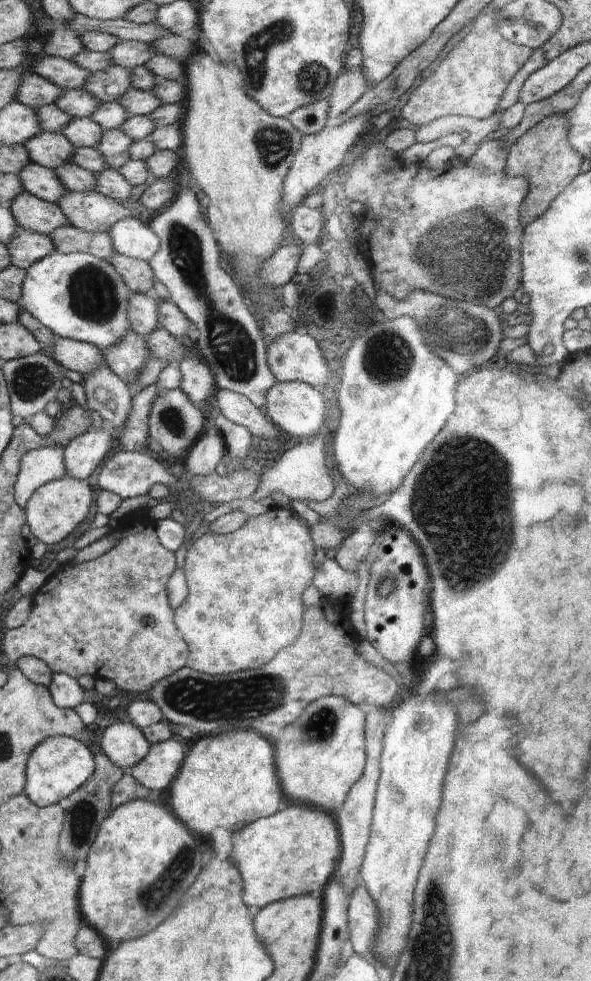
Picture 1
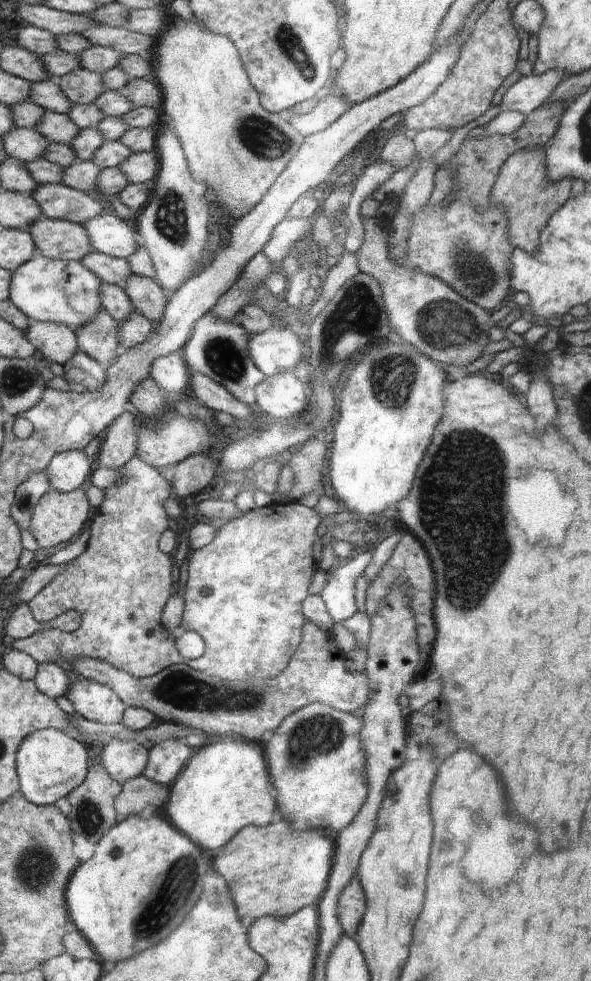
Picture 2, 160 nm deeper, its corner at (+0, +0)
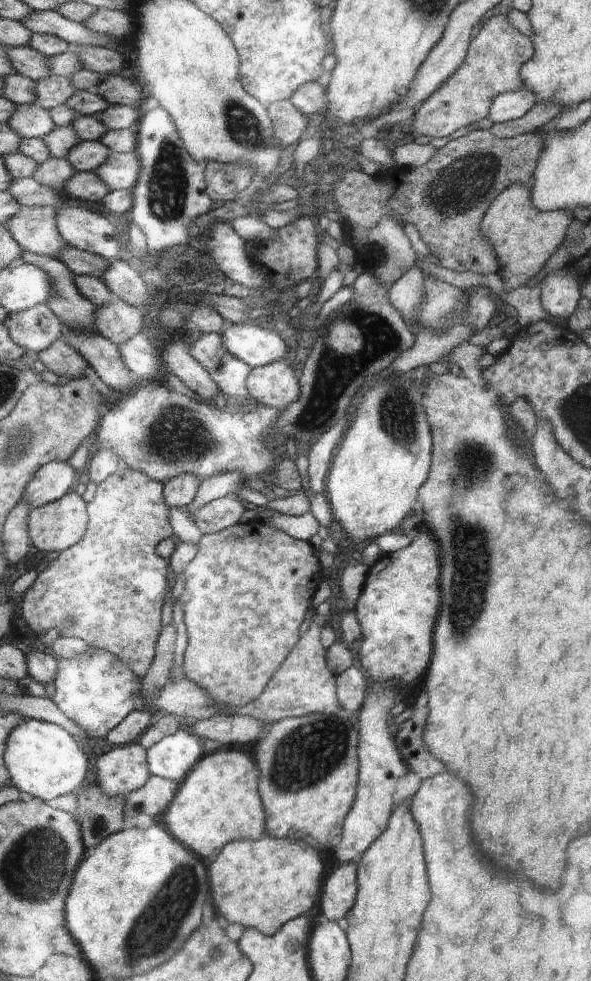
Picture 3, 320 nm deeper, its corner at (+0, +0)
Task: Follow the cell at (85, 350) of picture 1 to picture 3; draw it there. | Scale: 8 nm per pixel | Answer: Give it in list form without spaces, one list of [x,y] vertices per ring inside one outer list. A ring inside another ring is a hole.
[[[46,305],[10,313],[3,323],[16,344],[37,353],[52,346],[64,331],[61,320]]]

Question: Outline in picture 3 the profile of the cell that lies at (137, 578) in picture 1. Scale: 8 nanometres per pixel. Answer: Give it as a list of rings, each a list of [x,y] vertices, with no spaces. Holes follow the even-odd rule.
[[[121,460],[118,468],[97,484],[95,495],[87,507],[90,524],[83,539],[67,551],[59,552],[54,560],[37,572],[34,583],[19,598],[19,618],[32,629],[58,627],[60,635],[82,639],[90,648],[107,650],[142,677],[150,670],[158,650],[162,606],[168,596],[169,562],[158,554],[158,544],[174,535],[171,522],[168,522],[166,491],[162,490],[162,483],[130,468]]]

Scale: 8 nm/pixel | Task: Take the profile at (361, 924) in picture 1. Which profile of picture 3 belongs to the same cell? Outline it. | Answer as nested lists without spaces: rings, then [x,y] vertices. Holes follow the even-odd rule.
[[[352,861],[341,863],[322,880],[320,908],[324,919],[337,922],[352,908],[358,892],[357,867]]]

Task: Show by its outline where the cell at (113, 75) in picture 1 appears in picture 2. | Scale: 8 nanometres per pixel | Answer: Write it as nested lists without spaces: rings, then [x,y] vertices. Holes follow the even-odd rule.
[[[82,67],[72,69],[57,79],[64,96],[73,104],[87,105],[105,91],[102,90],[101,74],[90,72]]]

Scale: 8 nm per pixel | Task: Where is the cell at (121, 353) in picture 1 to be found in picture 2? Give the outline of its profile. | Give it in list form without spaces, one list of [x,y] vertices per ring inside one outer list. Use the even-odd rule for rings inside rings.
[[[105,309],[74,332],[78,349],[106,369],[116,362],[123,350],[118,340],[118,323]]]

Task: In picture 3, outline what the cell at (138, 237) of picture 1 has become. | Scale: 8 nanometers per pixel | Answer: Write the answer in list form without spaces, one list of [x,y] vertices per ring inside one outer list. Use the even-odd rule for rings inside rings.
[[[68,203],[57,211],[57,227],[68,245],[103,259],[114,259],[118,254],[110,222],[96,214],[94,207]]]

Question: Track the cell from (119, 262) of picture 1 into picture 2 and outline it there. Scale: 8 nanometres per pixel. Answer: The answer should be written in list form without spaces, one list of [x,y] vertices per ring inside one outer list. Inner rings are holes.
[[[97,251],[86,254],[79,262],[82,262],[86,268],[94,270],[100,276],[100,280],[107,284],[124,285],[125,282],[128,282],[128,278],[134,274],[130,270],[128,260],[107,256]]]

